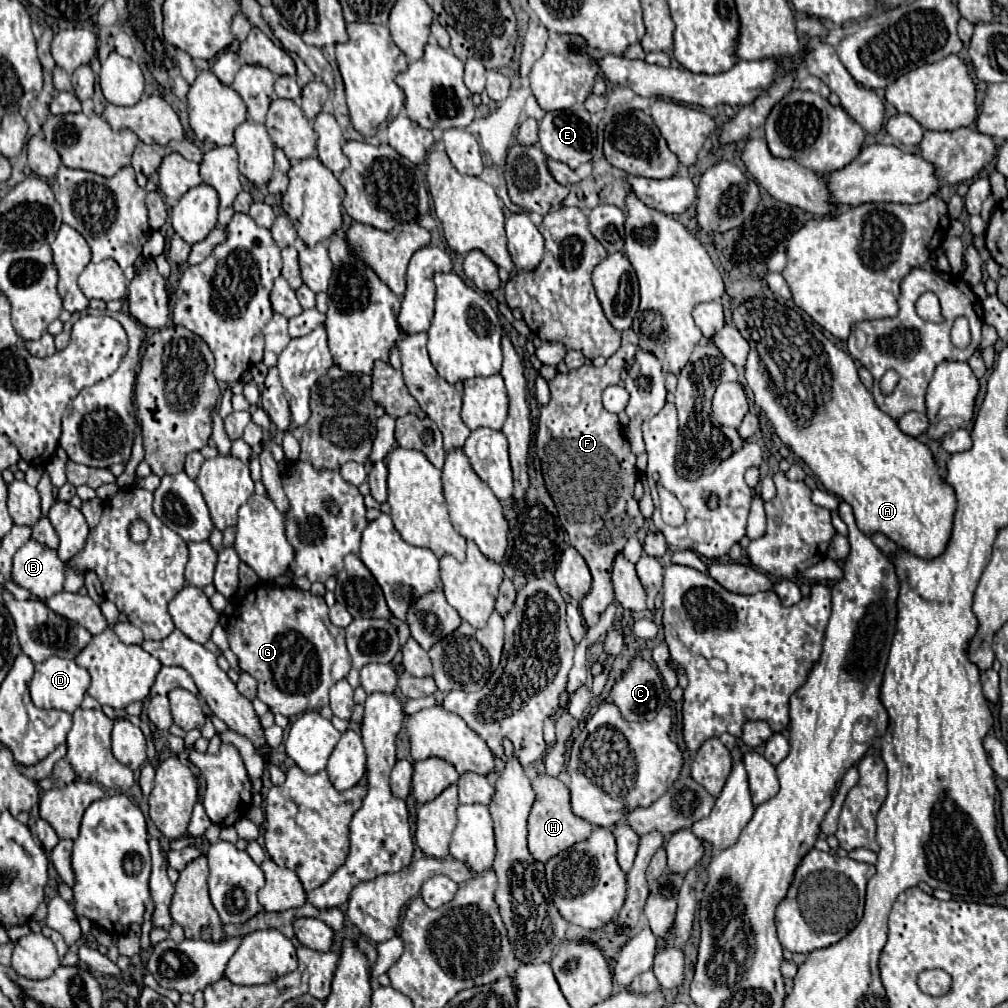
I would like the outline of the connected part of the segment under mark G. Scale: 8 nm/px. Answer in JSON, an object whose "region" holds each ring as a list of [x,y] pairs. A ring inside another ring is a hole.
{"region":[[[259,584],[259,586],[255,586],[255,588],[251,588],[251,590],[247,592],[247,596],[241,600],[241,604],[239,604],[239,608],[237,608],[233,620],[229,618],[227,636],[229,636],[231,652],[237,656],[241,670],[247,672],[247,674],[251,674],[251,676],[257,680],[257,698],[259,698],[261,702],[265,702],[273,714],[283,714],[283,716],[291,718],[291,716],[303,714],[303,712],[307,712],[307,710],[319,710],[319,708],[327,706],[327,704],[329,704],[329,690],[331,690],[331,686],[335,686],[339,680],[343,680],[343,678],[349,674],[349,668],[351,668],[349,652],[347,652],[345,646],[339,646],[339,644],[343,642],[343,632],[339,632],[337,636],[333,636],[333,632],[329,632],[329,616],[327,616],[327,612],[329,612],[329,608],[327,608],[325,600],[319,598],[319,596],[313,596],[311,592],[303,592],[303,590],[295,588],[295,586],[291,586],[291,588],[277,588],[277,586],[273,586],[273,584]]]}

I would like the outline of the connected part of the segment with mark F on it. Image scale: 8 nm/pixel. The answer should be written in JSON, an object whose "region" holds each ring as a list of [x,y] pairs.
{"region":[[[629,328],[623,330],[623,346],[607,358],[607,364],[597,368],[593,364],[583,364],[577,370],[569,370],[569,374],[557,374],[549,382],[551,390],[551,402],[541,408],[541,418],[537,426],[537,456],[541,460],[541,472],[545,478],[545,486],[559,510],[559,520],[565,532],[571,538],[571,544],[577,548],[577,552],[585,558],[591,576],[593,576],[593,588],[591,592],[581,600],[581,614],[585,620],[585,626],[591,628],[599,622],[605,608],[615,600],[613,586],[611,586],[611,566],[613,558],[619,550],[623,550],[625,542],[643,526],[643,514],[639,512],[637,502],[633,500],[633,486],[639,478],[639,472],[635,468],[635,456],[629,450],[629,442],[623,436],[621,422],[617,414],[607,412],[601,404],[601,392],[609,384],[621,382],[621,372],[625,362],[631,362],[637,352],[637,334]]]}

